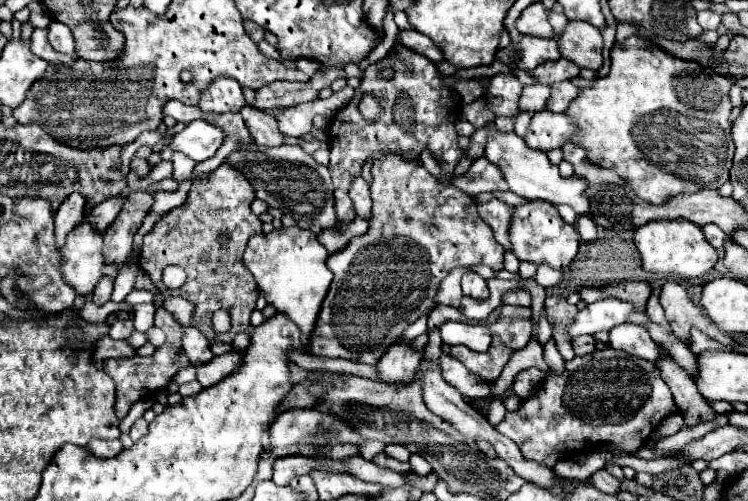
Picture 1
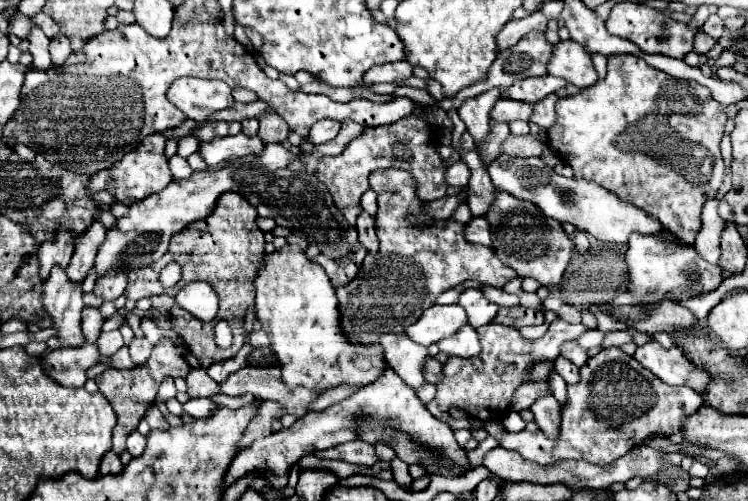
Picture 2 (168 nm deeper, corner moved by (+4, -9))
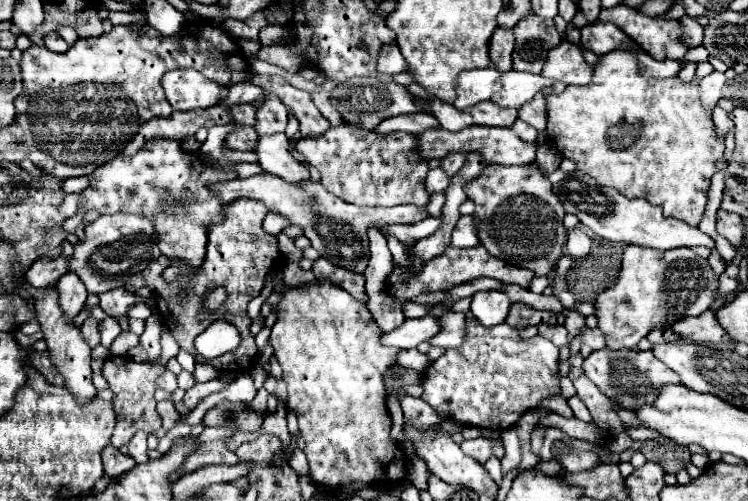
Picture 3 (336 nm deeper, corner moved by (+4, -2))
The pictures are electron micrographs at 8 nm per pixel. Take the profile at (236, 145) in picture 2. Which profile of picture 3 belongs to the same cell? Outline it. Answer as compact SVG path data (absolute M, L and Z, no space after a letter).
M285 133L257 137L253 151L257 153L263 171L275 173L281 179L289 179L289 183L301 183L303 179L309 179L307 167L289 155L289 139Z

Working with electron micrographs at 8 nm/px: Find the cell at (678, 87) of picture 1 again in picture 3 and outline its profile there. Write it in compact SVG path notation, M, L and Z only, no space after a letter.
M611 51L607 53L605 57L601 57L601 61L595 65L595 75L591 79L593 83L589 85L569 85L563 93L551 93L547 95L547 137L549 141L559 149L559 153L571 161L575 161L577 169L583 171L585 175L591 175L597 185L607 185L607 187L615 187L619 191L623 191L623 195L631 195L631 197L643 197L647 199L651 205L659 205L663 207L663 215L665 217L675 217L675 219L681 219L693 227L699 225L701 217L703 217L703 211L707 207L707 193L709 193L709 183L711 183L711 177L717 173L717 161L723 157L723 137L719 137L715 133L715 125L713 125L713 119L711 119L711 111L703 107L701 99L699 99L699 77L693 77L693 81L689 83L683 83L679 79L647 79L643 75L643 69L641 69L641 63L637 59L637 55L633 51Z

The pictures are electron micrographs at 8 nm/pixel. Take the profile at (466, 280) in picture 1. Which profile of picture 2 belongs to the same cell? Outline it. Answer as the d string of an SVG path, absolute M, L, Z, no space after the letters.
M469 288L459 296L459 304L467 310L469 324L473 328L479 328L483 324L491 324L499 312L499 306L489 302L481 290Z

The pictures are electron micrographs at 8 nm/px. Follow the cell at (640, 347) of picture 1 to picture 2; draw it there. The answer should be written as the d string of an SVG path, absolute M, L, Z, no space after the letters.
M649 342L637 348L635 358L671 386L689 386L699 394L707 392L711 374L705 366L699 366L687 358L687 352L679 346L663 348L659 342Z

